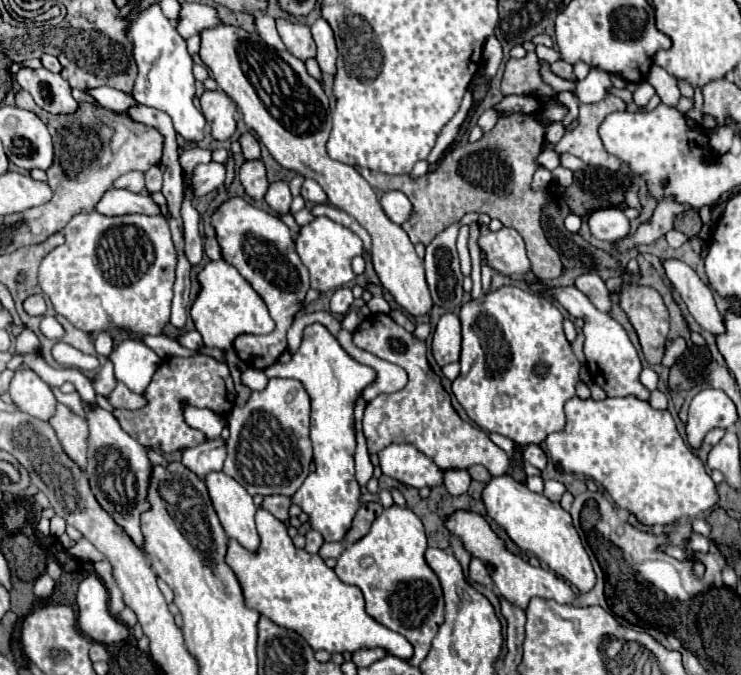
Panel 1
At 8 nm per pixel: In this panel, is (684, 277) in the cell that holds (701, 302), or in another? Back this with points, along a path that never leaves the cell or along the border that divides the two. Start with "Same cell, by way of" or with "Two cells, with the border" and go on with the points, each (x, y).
Same cell, by way of (692, 281)

